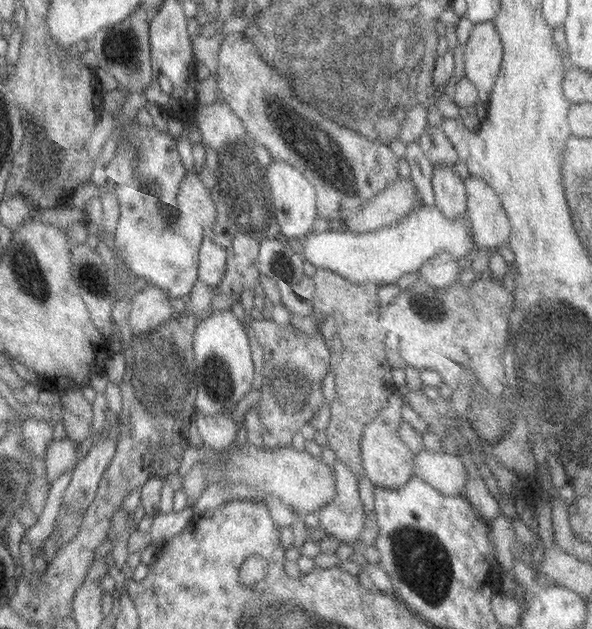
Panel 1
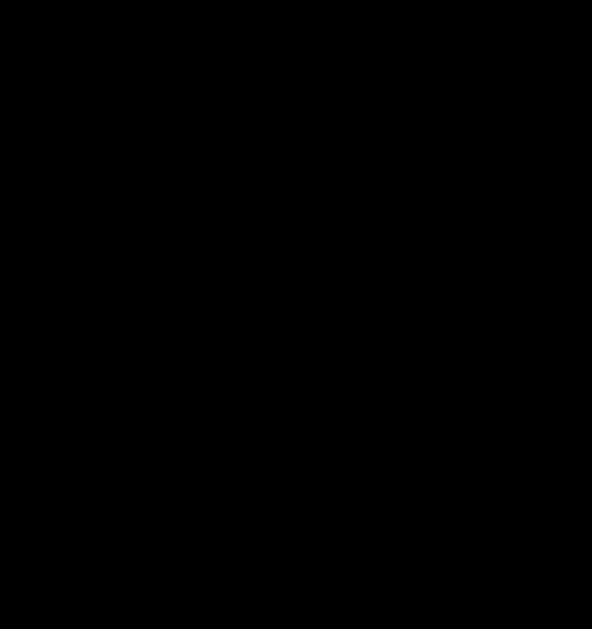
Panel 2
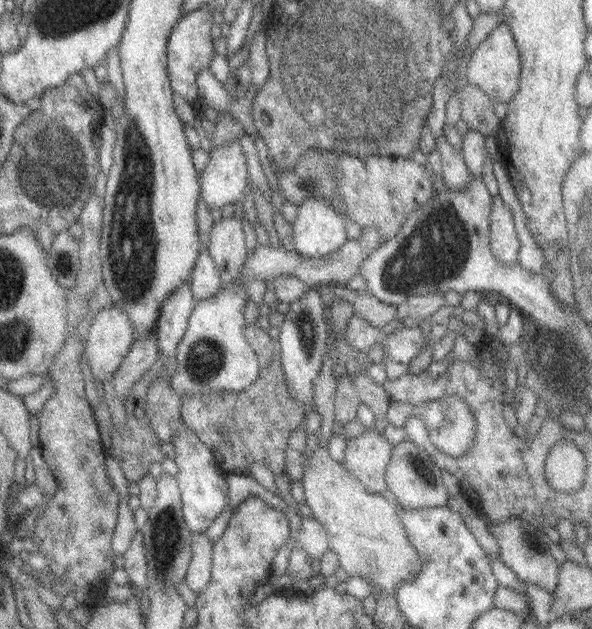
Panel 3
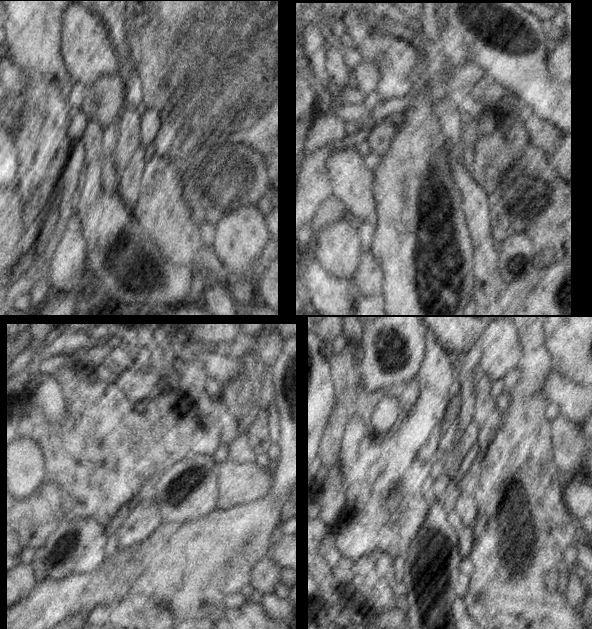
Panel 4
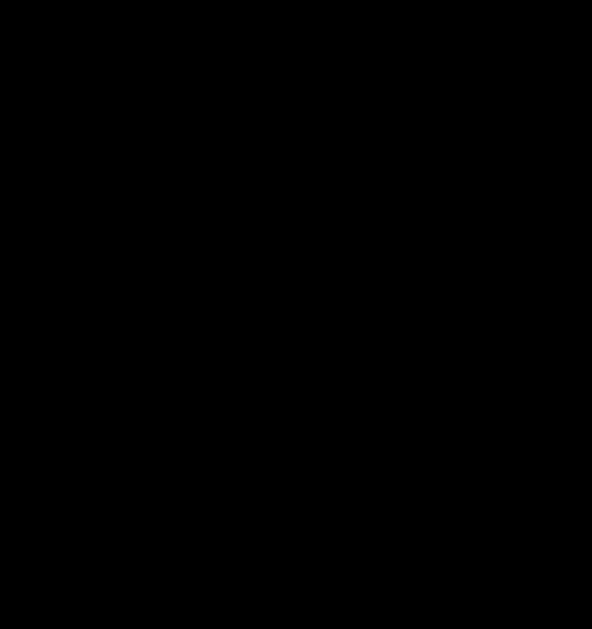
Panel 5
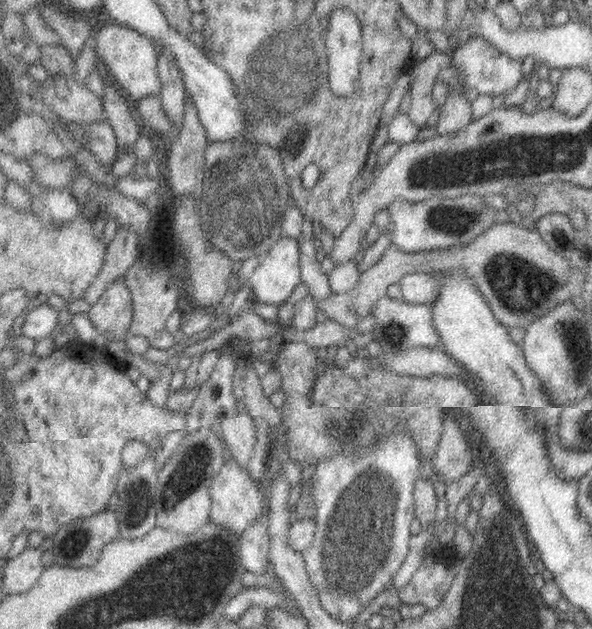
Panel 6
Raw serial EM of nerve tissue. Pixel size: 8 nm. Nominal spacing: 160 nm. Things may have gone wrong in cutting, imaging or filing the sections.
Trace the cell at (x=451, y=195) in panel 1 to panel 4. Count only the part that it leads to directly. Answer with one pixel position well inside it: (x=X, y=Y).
(x=130, y=127)

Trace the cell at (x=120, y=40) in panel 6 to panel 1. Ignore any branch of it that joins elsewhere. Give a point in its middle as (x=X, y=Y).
(x=483, y=54)

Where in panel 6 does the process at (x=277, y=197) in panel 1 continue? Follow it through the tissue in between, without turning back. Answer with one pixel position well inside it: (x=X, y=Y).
(x=279, y=274)

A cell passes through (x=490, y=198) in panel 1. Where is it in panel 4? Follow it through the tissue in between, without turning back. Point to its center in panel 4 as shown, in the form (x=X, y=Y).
(x=67, y=269)

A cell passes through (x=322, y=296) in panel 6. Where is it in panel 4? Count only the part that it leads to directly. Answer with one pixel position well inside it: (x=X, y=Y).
(x=394, y=344)

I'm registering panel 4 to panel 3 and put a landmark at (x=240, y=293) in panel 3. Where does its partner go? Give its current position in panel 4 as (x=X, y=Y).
(x=331, y=292)

